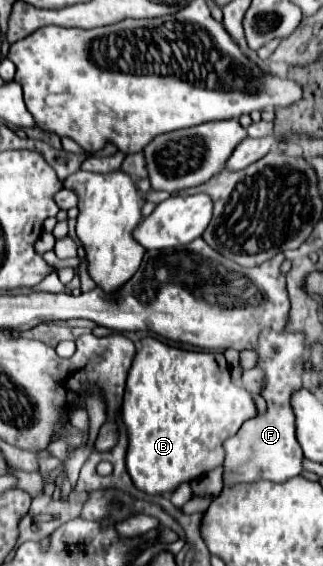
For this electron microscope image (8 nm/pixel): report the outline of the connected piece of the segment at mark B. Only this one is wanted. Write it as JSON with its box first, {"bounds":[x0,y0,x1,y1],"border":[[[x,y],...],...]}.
{"bounds":[123,337,255,495],"border":[[[143,337],[123,397],[123,423],[129,431],[127,471],[135,487],[149,495],[171,493],[179,483],[223,465],[223,441],[255,413],[251,393],[229,379],[223,353],[185,351]]]}

